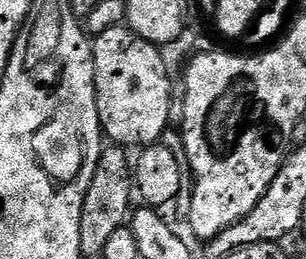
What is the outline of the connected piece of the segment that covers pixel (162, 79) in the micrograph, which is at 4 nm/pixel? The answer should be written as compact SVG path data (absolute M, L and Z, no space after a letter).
M121 25L106 29L92 39L92 56L103 134L125 149L143 149L161 142L172 115L172 79L161 48L135 35L127 25Z

